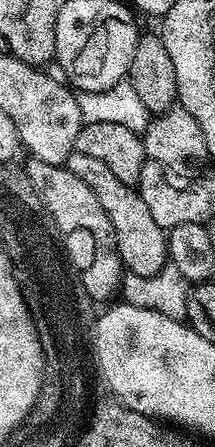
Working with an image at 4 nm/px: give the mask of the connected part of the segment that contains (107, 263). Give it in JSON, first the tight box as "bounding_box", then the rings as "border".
{"bounding_box":[26,161,122,298],"border":[[[33,161],[26,168],[26,172],[28,178],[34,180],[36,185],[45,188],[45,200],[48,200],[49,209],[52,209],[57,221],[61,226],[64,226],[64,229],[85,226],[87,229],[94,230],[99,250],[95,259],[96,265],[93,265],[93,270],[89,270],[85,280],[88,289],[91,289],[96,297],[111,298],[115,294],[116,284],[117,287],[121,284],[122,266],[120,256],[116,254],[112,221],[106,215],[106,211],[102,211],[102,203],[98,203],[94,191],[90,191],[90,187],[86,187],[86,183],[82,183],[82,179],[78,179],[78,175],[71,173],[64,165],[50,165],[48,163],[41,165],[41,161]]]}

